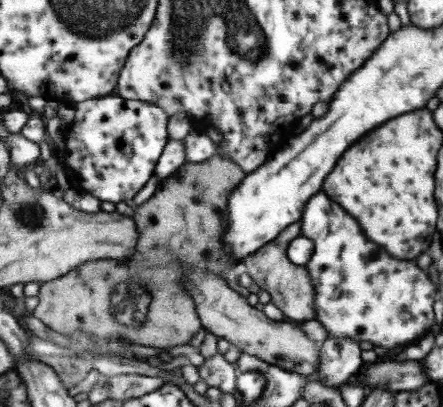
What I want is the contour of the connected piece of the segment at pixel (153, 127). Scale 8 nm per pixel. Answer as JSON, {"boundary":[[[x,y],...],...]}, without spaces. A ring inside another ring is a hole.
{"boundary":[[[118,94],[100,96],[76,105],[76,118],[66,133],[65,163],[76,174],[85,192],[106,202],[127,202],[133,199],[157,172],[157,164],[169,143],[169,118],[154,101],[126,100]]]}

